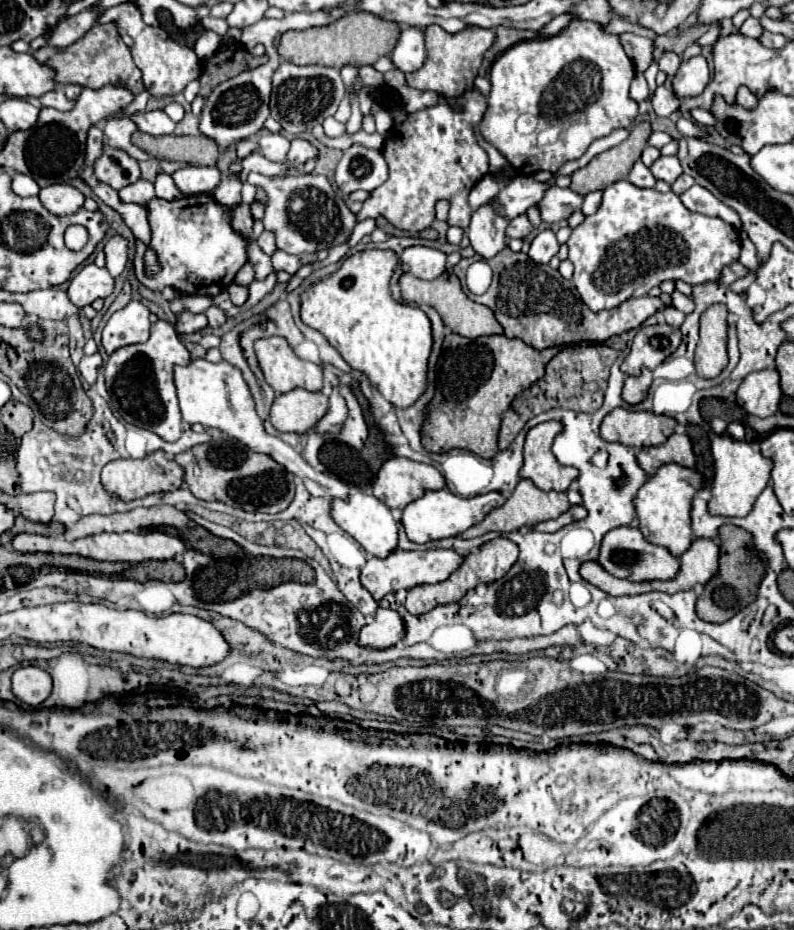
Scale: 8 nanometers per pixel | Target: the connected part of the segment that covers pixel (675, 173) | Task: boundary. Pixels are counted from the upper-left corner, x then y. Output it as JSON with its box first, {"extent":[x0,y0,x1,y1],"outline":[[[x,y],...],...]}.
{"extent":[651,155,683,183],"outline":[[[671,155],[671,157],[659,157],[653,165],[651,165],[651,173],[655,175],[655,179],[661,179],[661,181],[665,181],[665,183],[673,183],[683,171],[681,171],[681,163],[679,163],[679,159],[675,157],[675,155]]]}

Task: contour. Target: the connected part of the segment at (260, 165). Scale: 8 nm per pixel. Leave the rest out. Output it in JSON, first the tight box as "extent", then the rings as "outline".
{"extent":[241,151,287,181],"outline":[[[259,151],[249,153],[249,155],[241,161],[241,165],[243,165],[241,181],[245,181],[245,175],[249,175],[251,171],[257,171],[257,173],[267,175],[267,177],[279,177],[279,175],[283,175],[283,173],[287,171],[285,165],[279,165],[279,163],[273,163],[273,161],[269,161],[269,159],[265,159]]]}

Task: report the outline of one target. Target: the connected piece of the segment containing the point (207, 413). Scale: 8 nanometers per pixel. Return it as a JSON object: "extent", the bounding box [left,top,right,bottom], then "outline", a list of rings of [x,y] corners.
{"extent":[175,359,349,499],"outline":[[[193,359],[187,367],[177,367],[175,369],[175,385],[177,385],[177,397],[179,397],[179,407],[183,413],[183,421],[187,423],[201,423],[205,427],[215,427],[225,431],[229,437],[239,439],[243,445],[251,447],[253,451],[271,455],[277,463],[281,463],[287,471],[297,475],[307,491],[313,497],[329,497],[333,499],[349,499],[349,487],[339,481],[337,477],[329,473],[319,473],[315,471],[297,449],[291,445],[283,443],[279,437],[271,437],[263,429],[263,421],[255,413],[253,399],[249,395],[249,389],[241,377],[241,371],[229,365],[227,361],[219,363],[209,363],[207,359]]]}

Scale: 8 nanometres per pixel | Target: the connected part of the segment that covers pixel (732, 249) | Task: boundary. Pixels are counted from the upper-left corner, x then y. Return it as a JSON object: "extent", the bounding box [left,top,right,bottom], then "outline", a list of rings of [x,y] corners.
{"extent":[567,179,741,311],"outline":[[[621,179],[603,191],[599,211],[585,217],[585,221],[573,229],[567,245],[569,259],[575,267],[573,283],[577,283],[575,287],[591,311],[613,309],[627,299],[643,297],[663,281],[683,281],[691,287],[719,283],[723,267],[737,263],[741,249],[737,229],[723,219],[689,211],[673,191],[659,193],[657,189],[639,189],[627,179]]]}

